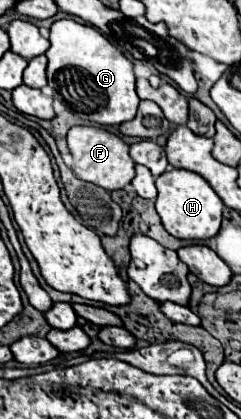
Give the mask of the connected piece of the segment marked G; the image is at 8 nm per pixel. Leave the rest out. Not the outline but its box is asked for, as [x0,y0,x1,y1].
[48,19,140,125]

